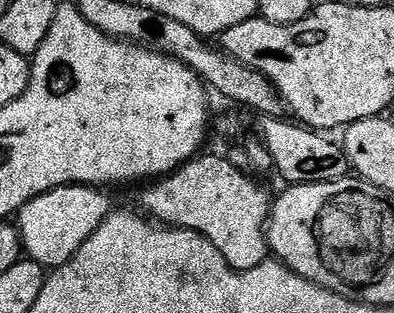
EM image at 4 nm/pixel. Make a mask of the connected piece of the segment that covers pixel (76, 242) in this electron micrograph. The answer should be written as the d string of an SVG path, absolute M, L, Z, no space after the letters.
M66 184L30 200L16 216L25 255L47 270L68 262L110 215L112 205L106 195L105 191L88 188L85 184Z

